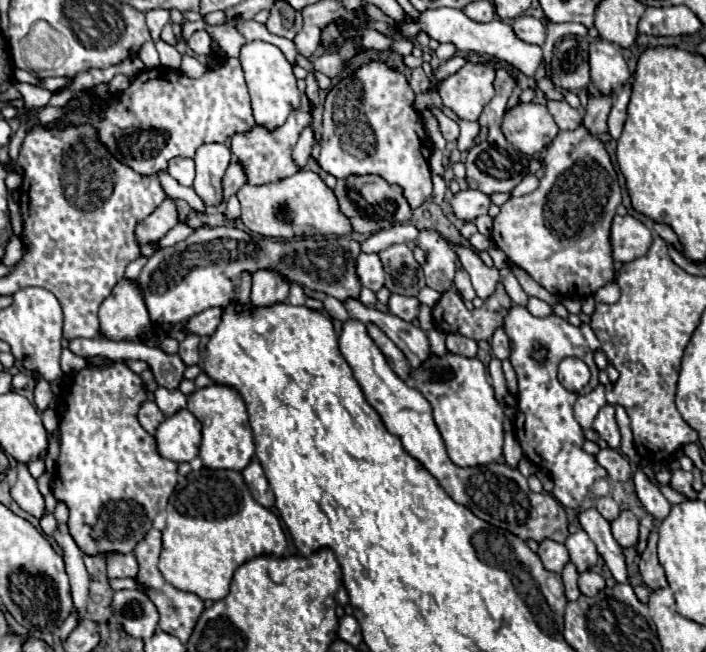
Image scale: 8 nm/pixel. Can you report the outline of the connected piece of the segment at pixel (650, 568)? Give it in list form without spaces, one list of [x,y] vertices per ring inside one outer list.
[[[654,528],[650,532],[650,538],[648,538],[648,546],[640,558],[640,574],[642,574],[642,580],[644,584],[650,588],[650,590],[656,590],[656,588],[664,588],[668,586],[666,582],[666,574],[664,574],[664,568],[660,566],[658,562],[658,556],[656,556],[656,544],[658,544],[658,530]]]

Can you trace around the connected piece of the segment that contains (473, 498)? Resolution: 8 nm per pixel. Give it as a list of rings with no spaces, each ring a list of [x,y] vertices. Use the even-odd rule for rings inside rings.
[[[346,320],[338,342],[340,342],[340,352],[350,364],[354,378],[362,386],[368,404],[380,414],[388,432],[402,440],[404,450],[414,460],[418,460],[418,464],[426,472],[430,472],[438,480],[438,484],[454,502],[466,506],[480,520],[496,528],[508,530],[522,540],[542,542],[550,538],[554,542],[564,542],[568,538],[570,532],[568,532],[568,518],[564,506],[548,492],[540,492],[540,494],[532,492],[528,488],[526,478],[518,472],[518,468],[500,462],[474,466],[474,468],[460,468],[448,458],[444,440],[432,420],[432,408],[428,400],[418,390],[408,388],[408,384],[392,372],[392,368],[388,366],[386,358],[368,336],[366,326],[362,322]]]

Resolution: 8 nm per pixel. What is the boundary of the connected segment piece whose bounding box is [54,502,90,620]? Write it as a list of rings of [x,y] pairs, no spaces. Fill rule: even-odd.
[[[60,502],[54,510],[54,518],[58,522],[58,530],[54,532],[56,544],[62,548],[64,554],[64,564],[66,572],[70,576],[70,586],[72,586],[72,598],[74,598],[74,608],[80,612],[80,620],[84,618],[86,612],[86,596],[88,596],[88,572],[82,562],[82,550],[76,546],[72,540],[66,520],[68,520],[68,506]]]

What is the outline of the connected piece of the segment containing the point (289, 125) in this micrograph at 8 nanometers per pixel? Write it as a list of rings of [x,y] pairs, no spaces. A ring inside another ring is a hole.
[[[296,108],[288,120],[274,128],[274,130],[268,130],[264,126],[258,126],[254,124],[248,132],[238,132],[230,138],[230,150],[232,154],[236,156],[236,160],[244,166],[244,174],[246,174],[246,184],[252,184],[252,186],[262,186],[262,184],[268,184],[268,182],[276,182],[280,178],[286,178],[286,176],[292,176],[298,168],[296,164],[292,162],[292,148],[296,146],[298,142],[298,136],[302,134],[302,130],[306,126],[312,124],[312,110],[306,110],[306,108]]]

